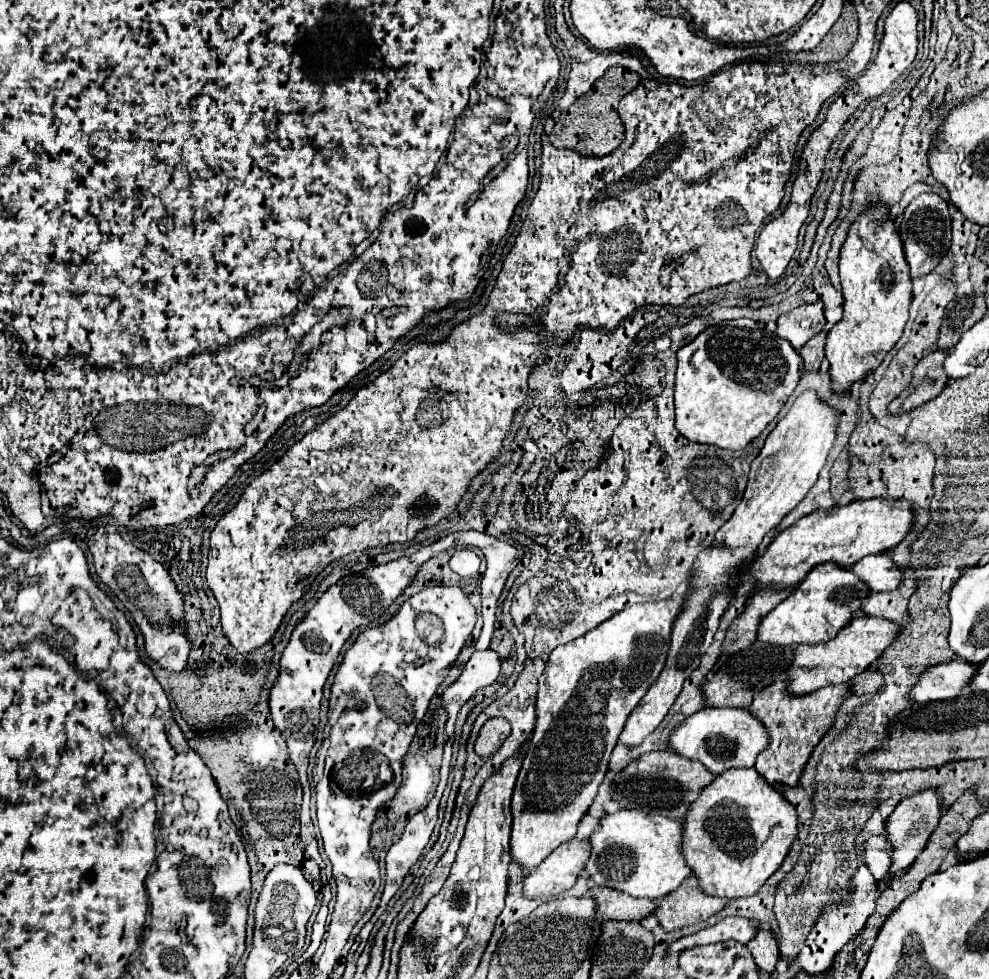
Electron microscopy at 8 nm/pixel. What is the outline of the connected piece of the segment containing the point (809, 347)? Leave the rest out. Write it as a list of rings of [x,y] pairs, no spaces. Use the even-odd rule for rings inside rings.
[[[826,332],[816,334],[804,348],[798,350],[798,354],[804,360],[804,370],[818,370],[822,360],[824,360],[824,340],[826,340]]]

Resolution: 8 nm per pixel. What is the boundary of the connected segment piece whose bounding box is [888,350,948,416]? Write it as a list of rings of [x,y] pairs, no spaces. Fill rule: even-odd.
[[[948,350],[928,352],[916,364],[912,384],[896,400],[892,400],[888,410],[898,416],[936,398],[948,384],[948,374],[944,374],[944,366],[942,366],[946,356],[948,356]]]

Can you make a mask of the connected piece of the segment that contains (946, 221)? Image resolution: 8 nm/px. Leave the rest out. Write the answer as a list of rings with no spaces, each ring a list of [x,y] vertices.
[[[920,194],[906,210],[904,218],[898,224],[900,236],[904,242],[904,256],[914,278],[920,278],[924,274],[930,274],[946,256],[950,248],[950,212],[946,200],[942,200],[938,194]]]

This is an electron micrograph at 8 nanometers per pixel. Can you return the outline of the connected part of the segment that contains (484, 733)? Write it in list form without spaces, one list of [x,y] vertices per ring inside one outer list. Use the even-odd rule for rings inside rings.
[[[490,718],[482,730],[480,730],[480,736],[476,740],[476,754],[482,756],[482,758],[490,758],[502,744],[504,744],[504,738],[508,738],[510,734],[510,724],[504,720],[504,718]]]

